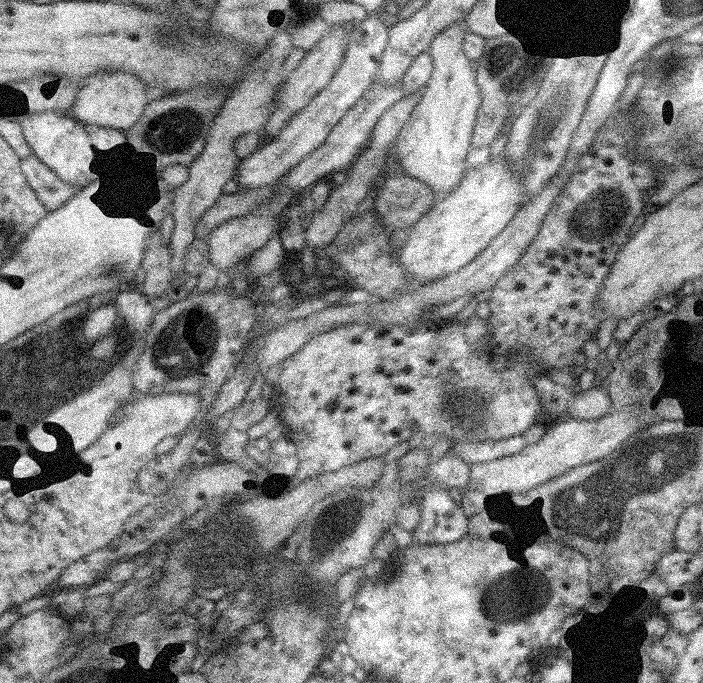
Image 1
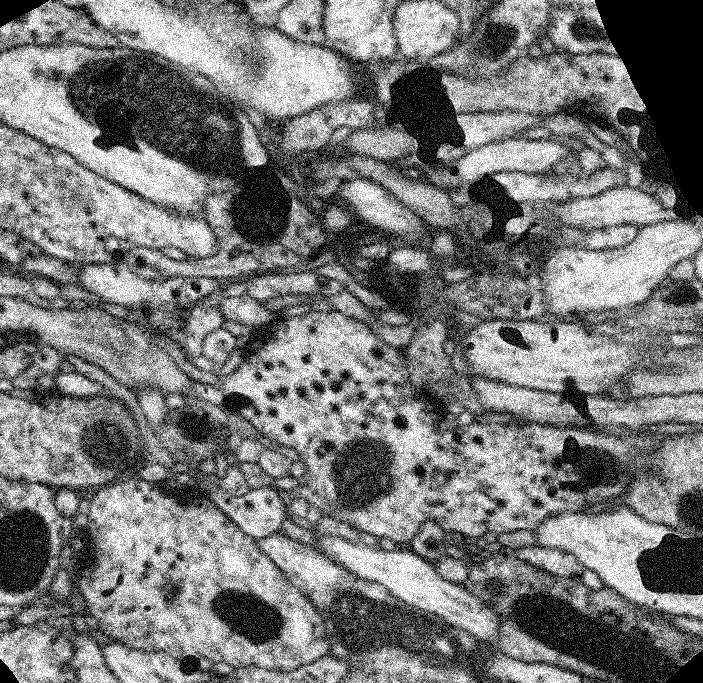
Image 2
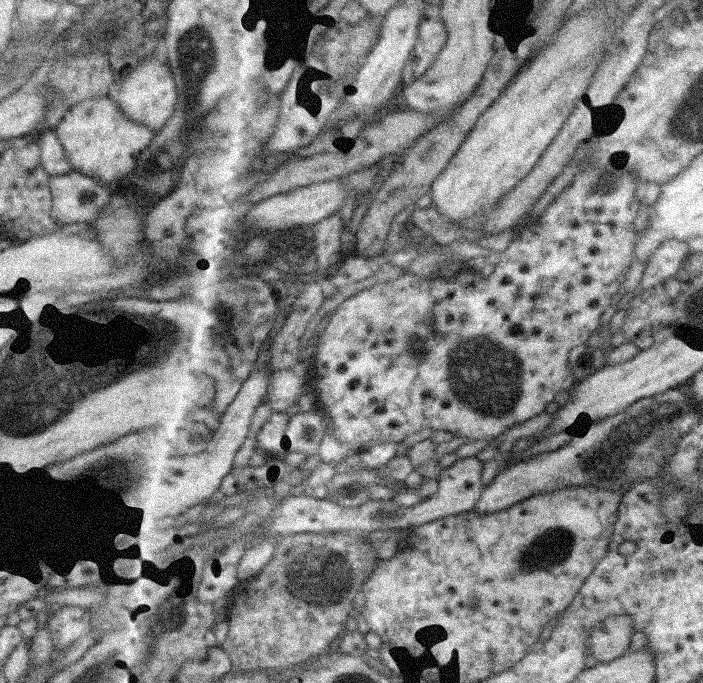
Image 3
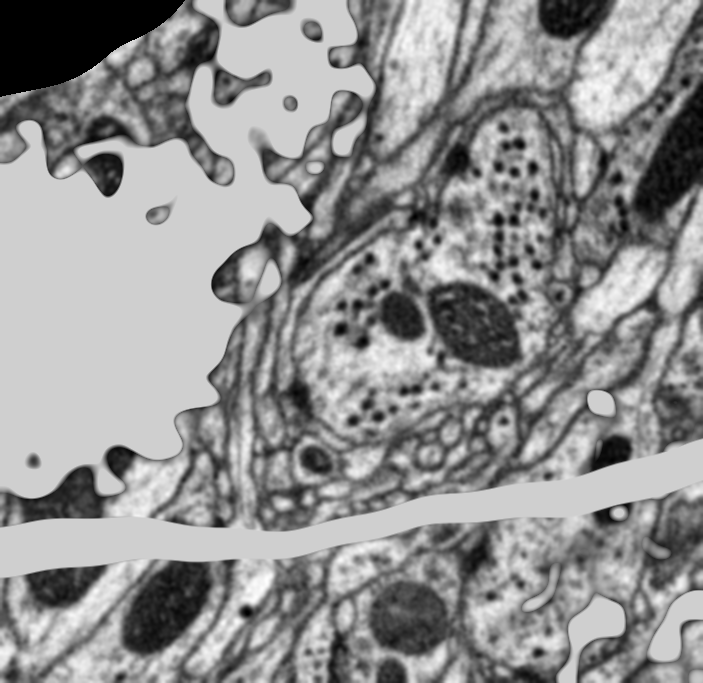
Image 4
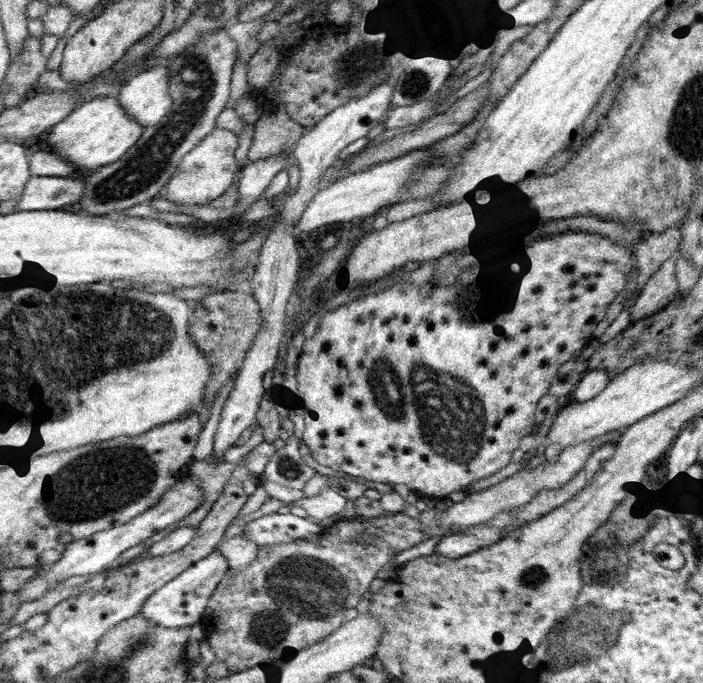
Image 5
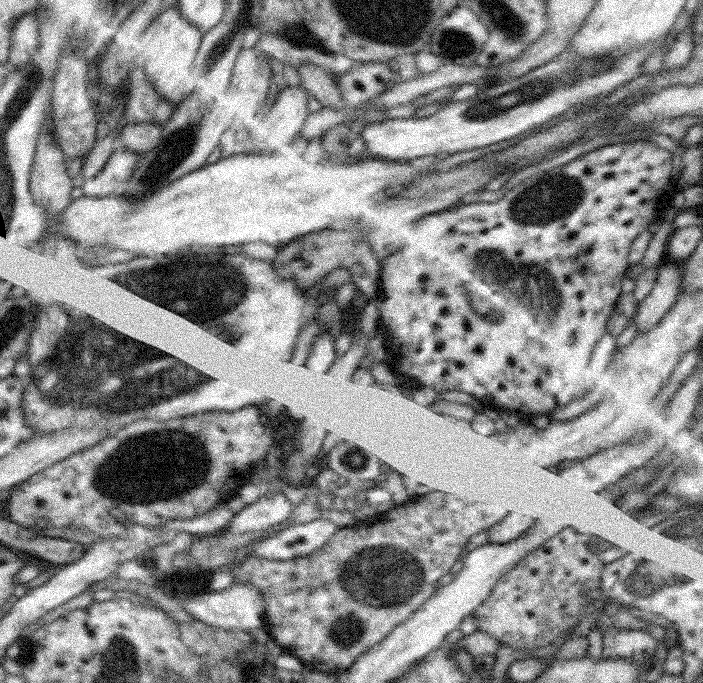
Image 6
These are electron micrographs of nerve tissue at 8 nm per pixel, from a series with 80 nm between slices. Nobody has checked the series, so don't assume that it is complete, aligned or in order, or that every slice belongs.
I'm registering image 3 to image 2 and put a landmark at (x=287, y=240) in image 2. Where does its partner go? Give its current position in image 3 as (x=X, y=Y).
(x=249, y=314)

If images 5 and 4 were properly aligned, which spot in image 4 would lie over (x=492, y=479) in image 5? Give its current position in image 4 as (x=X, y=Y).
(x=539, y=367)

